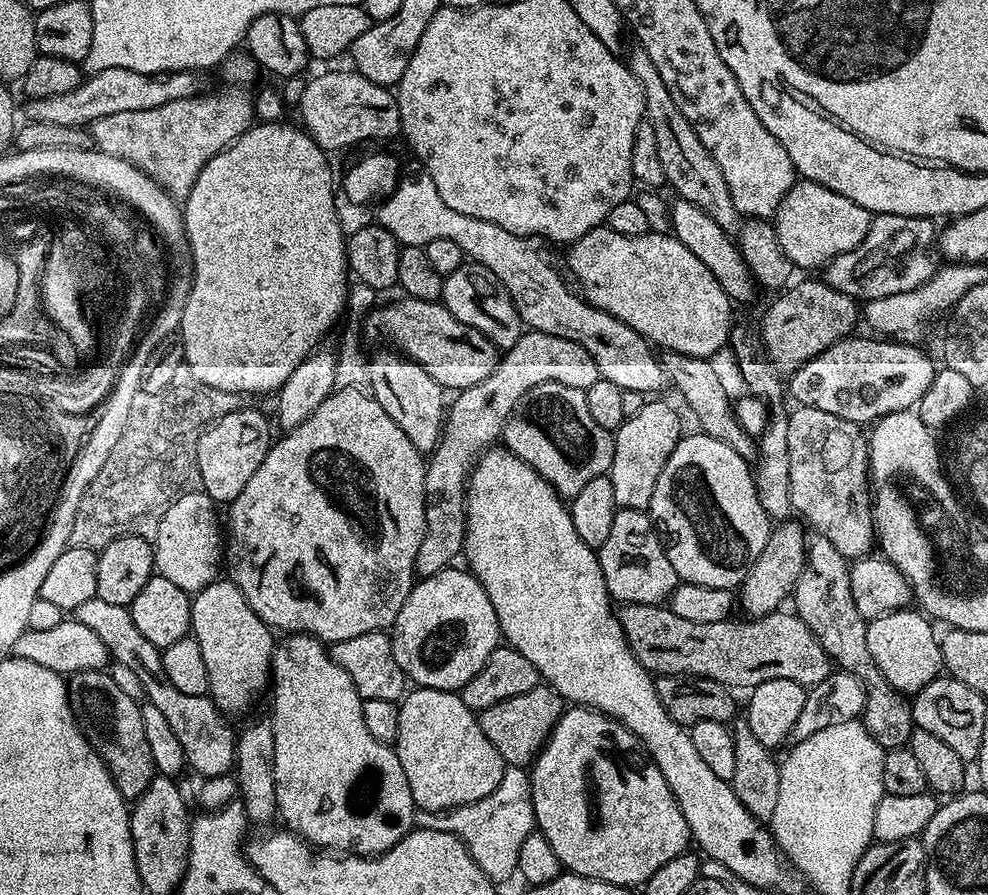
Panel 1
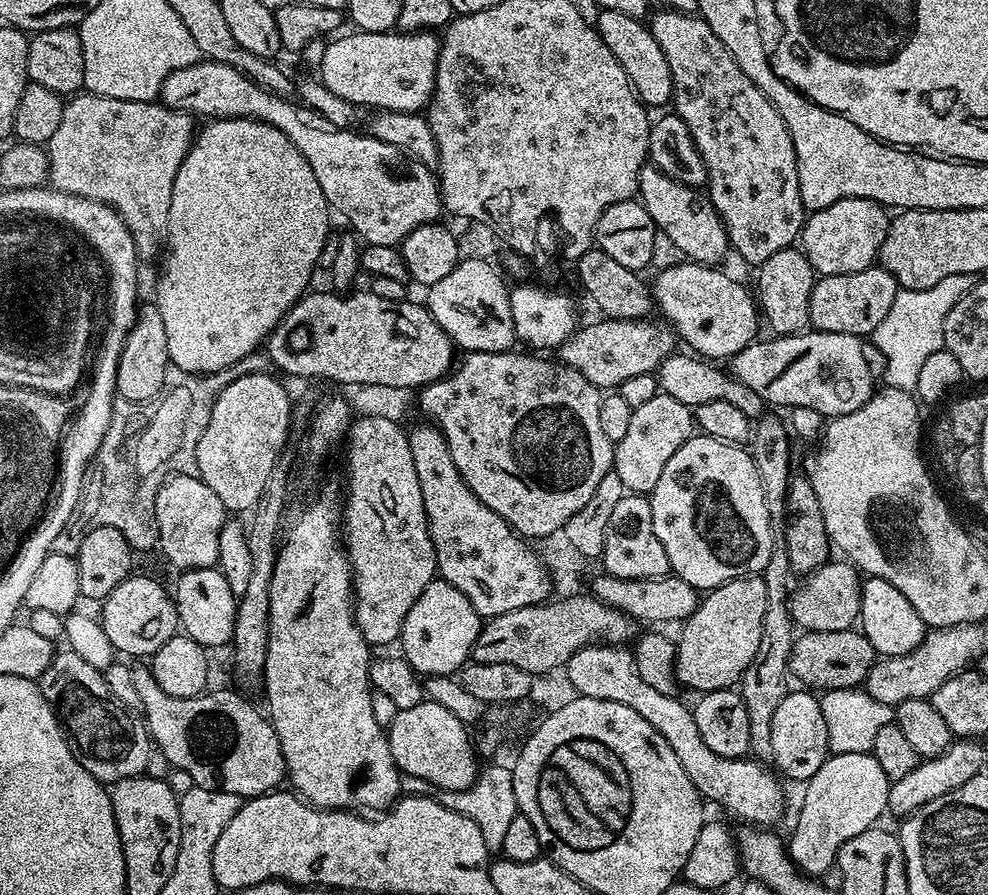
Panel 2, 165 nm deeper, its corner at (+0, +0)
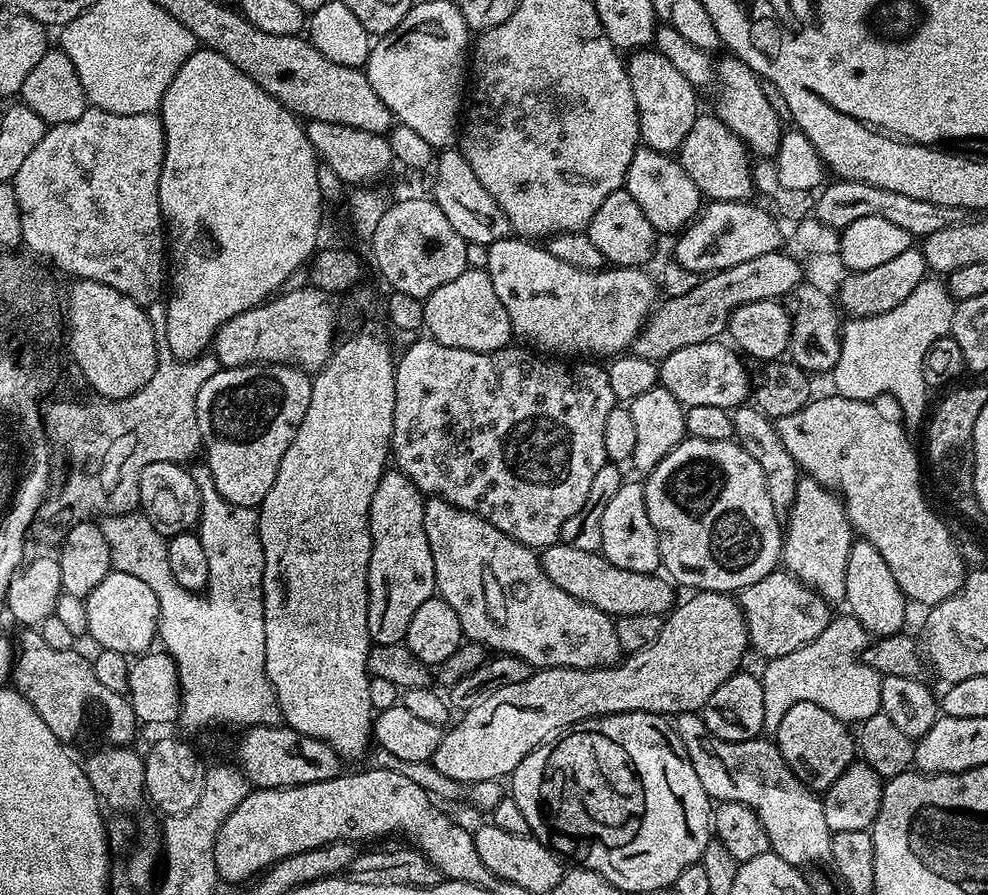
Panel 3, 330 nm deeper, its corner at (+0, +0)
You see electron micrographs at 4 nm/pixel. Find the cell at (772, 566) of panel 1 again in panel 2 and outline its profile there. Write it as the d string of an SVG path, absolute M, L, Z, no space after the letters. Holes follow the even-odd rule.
M749 574L746 576L740 576L736 580L731 580L725 584L719 584L718 587L711 589L701 599L700 605L694 610L694 614L690 614L690 618L683 621L682 627L684 628L680 632L680 640L675 641L676 645L676 670L674 673L675 679L680 680L688 688L693 688L696 694L703 694L714 691L722 691L724 689L731 689L733 686L739 685L740 679L744 677L744 671L746 666L750 666L750 662L754 662L754 654L758 654L758 642L762 639L762 618L766 618L766 606L768 605L768 599L766 598L766 582L763 575Z

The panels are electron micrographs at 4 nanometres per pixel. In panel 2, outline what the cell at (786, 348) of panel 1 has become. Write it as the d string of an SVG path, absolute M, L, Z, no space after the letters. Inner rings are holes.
M873 266L854 274L834 274L820 276L810 298L811 327L817 332L830 334L850 334L851 336L871 337L876 327L890 314L898 285L894 274L885 268Z

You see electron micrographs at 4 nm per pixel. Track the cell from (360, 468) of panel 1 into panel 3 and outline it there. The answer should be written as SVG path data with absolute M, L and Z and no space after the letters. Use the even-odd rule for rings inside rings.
M398 470L385 471L384 477L378 482L378 490L374 490L374 498L370 502L370 510L368 511L368 525L370 526L370 534L372 535L372 549L370 550L370 566L368 567L368 638L372 644L399 644L408 635L408 627L410 626L410 618L414 618L414 614L418 610L418 606L422 606L422 602L433 599L436 592L436 575L434 574L434 554L430 554L430 542L426 538L426 526L424 525L424 502L425 497L414 486L414 482L410 482L410 478L406 478Z

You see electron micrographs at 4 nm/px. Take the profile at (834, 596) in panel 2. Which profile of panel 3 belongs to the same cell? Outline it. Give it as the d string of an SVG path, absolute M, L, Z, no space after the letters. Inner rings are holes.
M787 570L766 574L766 578L758 578L758 582L740 589L738 603L748 627L748 643L764 658L785 656L814 642L834 619L834 612L828 609L831 608L829 601Z

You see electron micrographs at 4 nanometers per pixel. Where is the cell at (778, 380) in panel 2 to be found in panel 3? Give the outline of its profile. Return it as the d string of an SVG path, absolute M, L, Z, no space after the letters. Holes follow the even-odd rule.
M719 339L698 342L698 346L682 346L682 350L674 350L666 359L659 361L660 366L660 383L659 387L670 390L674 398L684 405L685 409L694 406L722 406L729 410L735 410L749 399L750 384L748 388L748 368L743 364L741 353L735 347L720 344Z

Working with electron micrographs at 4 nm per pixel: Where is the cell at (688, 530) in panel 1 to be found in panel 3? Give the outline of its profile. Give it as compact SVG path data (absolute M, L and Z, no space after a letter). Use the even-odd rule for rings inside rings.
M685 438L678 446L674 446L674 450L670 450L670 454L666 454L666 458L662 458L662 462L658 462L653 472L647 473L643 485L646 494L646 514L650 514L650 522L658 534L663 571L677 585L685 584L686 587L692 588L688 590L736 594L740 589L758 582L758 578L766 578L766 574L777 571L782 560L782 520L774 510L774 506L770 506L770 494L766 494L766 478L762 478L762 470L758 467L758 462L754 462L754 458L750 458L750 454L746 454L746 450L742 450L739 444L732 440Z

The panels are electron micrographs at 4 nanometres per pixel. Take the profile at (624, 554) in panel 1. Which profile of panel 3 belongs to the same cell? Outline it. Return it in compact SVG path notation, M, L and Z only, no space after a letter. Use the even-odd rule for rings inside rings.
M629 479L606 502L606 511L602 513L602 546L600 552L614 566L622 566L622 570L634 570L638 574L656 574L661 571L660 543L658 534L650 522L650 514L646 514L646 494L644 485L638 479Z

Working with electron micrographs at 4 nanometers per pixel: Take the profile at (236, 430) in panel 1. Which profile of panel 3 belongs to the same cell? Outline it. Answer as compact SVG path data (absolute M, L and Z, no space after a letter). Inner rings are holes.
M251 364L241 368L221 368L215 372L208 381L198 390L196 413L198 414L198 430L202 445L203 459L208 465L210 474L214 478L214 486L226 502L234 502L234 506L256 508L270 494L270 486L274 486L274 478L278 474L278 466L282 462L282 454L290 450L290 442L294 442L294 434L298 434L298 426L302 426L302 418L306 418L306 406L310 406L310 390L312 389L312 376L300 368L287 368L284 364Z

